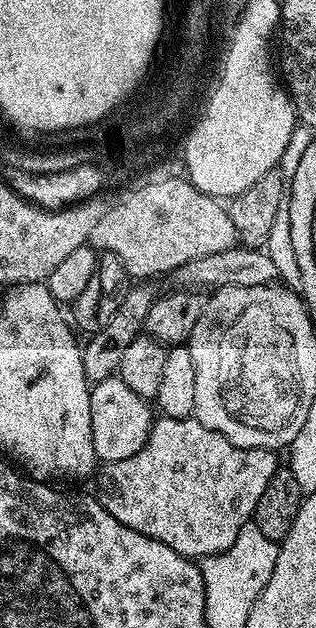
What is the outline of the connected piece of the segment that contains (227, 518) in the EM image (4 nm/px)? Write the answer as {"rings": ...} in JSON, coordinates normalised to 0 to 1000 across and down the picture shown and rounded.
{"rings":[[[506,664],[484,672],[462,709],[449,709],[449,715],[437,715],[437,721],[424,721],[424,728],[399,728],[389,734],[332,737],[313,745],[310,755],[301,758],[307,763],[297,791],[323,804],[323,811],[335,811],[335,817],[348,817],[348,823],[361,823],[361,830],[399,836],[399,842],[424,842],[424,849],[449,849],[487,861],[513,861],[513,868],[538,868],[538,874],[551,874],[551,881],[592,884],[611,893],[633,893],[652,884],[687,884],[728,874],[728,868],[741,868],[741,861],[753,858],[753,849],[763,842],[778,834],[801,831],[816,798],[829,791],[829,785],[842,785],[842,772],[854,772],[854,760],[867,760],[867,753],[880,748],[873,725],[870,717],[845,712],[756,712],[741,709],[728,702],[715,702],[715,696],[703,696],[703,689],[677,689],[677,683],[652,683],[652,677],[639,677],[617,664],[604,667]]]}

